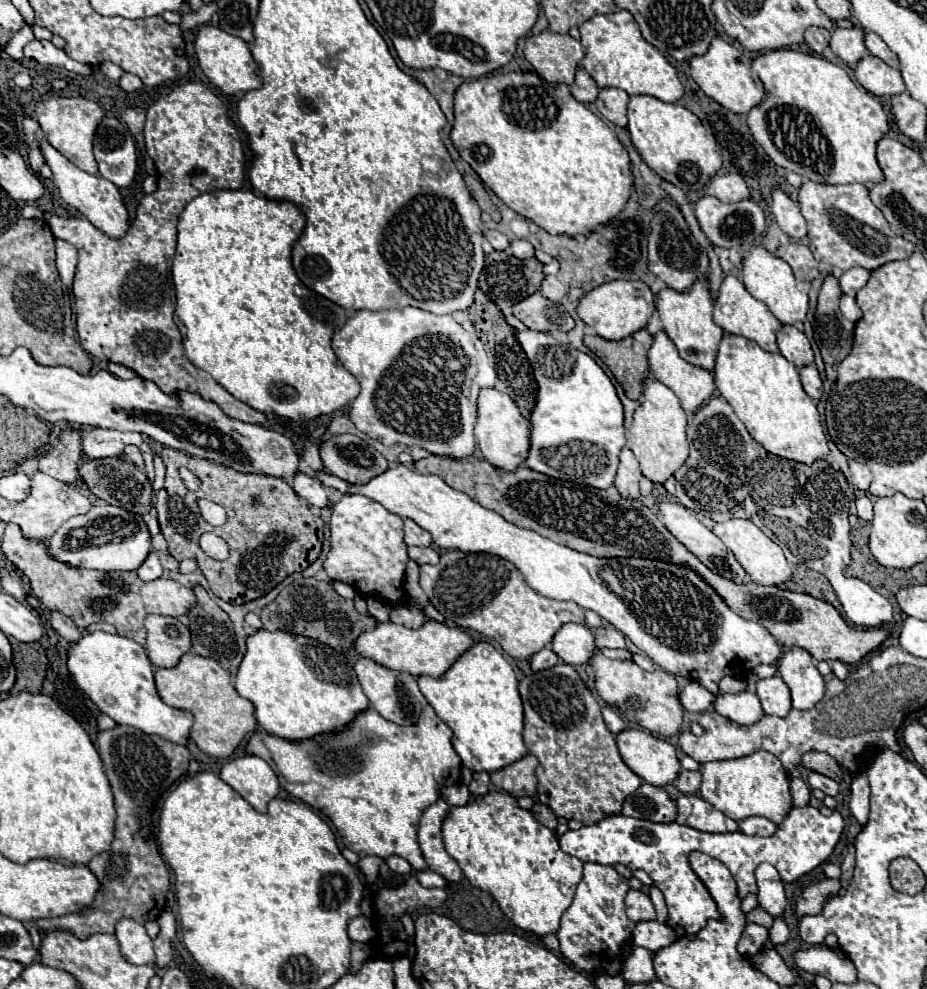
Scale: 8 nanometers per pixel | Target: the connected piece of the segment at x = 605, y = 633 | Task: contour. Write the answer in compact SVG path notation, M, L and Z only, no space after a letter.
M602 628L600 637L596 637L595 644L603 648L625 648L625 636L615 628Z

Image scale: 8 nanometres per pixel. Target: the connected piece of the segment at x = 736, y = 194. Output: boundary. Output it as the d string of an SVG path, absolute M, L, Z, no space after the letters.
M723 174L723 176L715 176L709 184L707 184L707 194L719 198L721 202L737 202L739 198L747 198L749 196L749 188L743 180L741 174Z

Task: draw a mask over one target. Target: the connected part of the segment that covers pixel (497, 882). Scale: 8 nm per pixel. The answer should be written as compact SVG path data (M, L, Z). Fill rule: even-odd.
M489 792L471 800L465 806L449 808L443 820L443 842L451 858L461 866L463 876L477 888L489 892L503 914L521 930L533 934L557 932L561 914L571 906L575 888L583 876L583 862L579 858L565 854L559 848L555 832L539 824L531 810L523 810L517 804L517 798L507 792Z

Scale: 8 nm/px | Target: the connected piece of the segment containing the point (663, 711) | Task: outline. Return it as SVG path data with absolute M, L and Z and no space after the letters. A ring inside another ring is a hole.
M599 650L591 658L591 666L595 668L595 688L599 696L609 706L617 706L629 722L635 722L643 730L659 736L675 736L679 732L683 722L683 706L679 702L679 688L673 674L665 670L647 672L633 660L611 660Z

